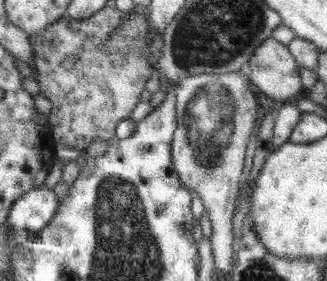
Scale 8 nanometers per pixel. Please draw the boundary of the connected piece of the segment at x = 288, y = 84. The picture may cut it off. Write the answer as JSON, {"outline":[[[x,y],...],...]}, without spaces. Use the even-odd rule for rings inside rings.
{"outline":[[[270,36],[255,49],[246,70],[261,92],[282,103],[301,90],[297,64],[288,46]]]}

